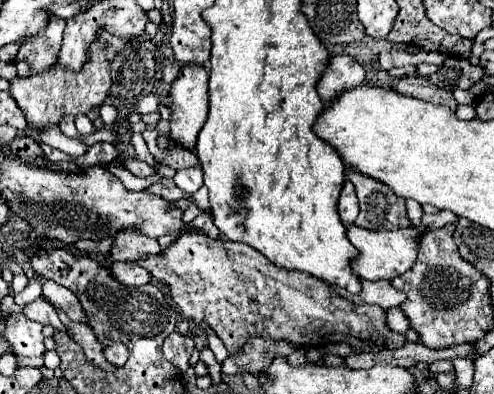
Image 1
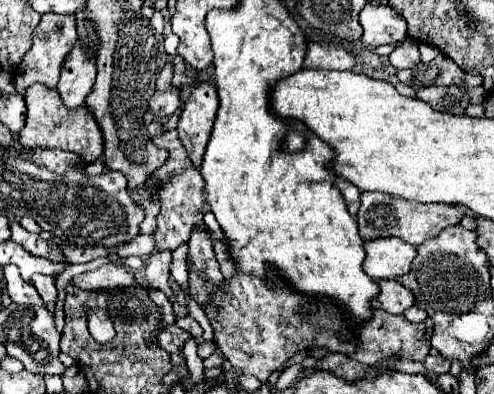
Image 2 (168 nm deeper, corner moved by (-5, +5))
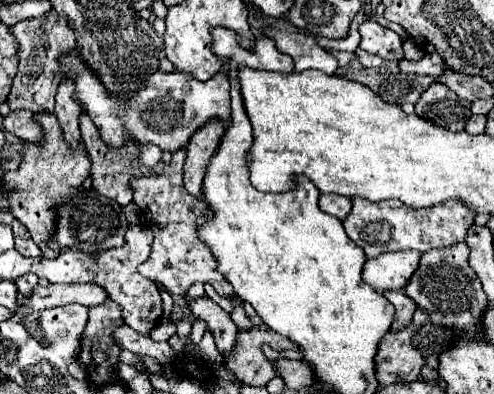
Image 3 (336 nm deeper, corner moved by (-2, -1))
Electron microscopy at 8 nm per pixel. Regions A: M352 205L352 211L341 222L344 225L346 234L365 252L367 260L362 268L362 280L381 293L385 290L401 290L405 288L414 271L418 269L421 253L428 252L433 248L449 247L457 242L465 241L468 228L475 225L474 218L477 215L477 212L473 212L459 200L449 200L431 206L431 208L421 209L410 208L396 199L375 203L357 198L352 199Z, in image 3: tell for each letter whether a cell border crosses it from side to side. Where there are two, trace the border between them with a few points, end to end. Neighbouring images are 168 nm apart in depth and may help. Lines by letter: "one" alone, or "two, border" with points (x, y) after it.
A: two, border (420, 253), (413, 249), (383, 251), (367, 259)

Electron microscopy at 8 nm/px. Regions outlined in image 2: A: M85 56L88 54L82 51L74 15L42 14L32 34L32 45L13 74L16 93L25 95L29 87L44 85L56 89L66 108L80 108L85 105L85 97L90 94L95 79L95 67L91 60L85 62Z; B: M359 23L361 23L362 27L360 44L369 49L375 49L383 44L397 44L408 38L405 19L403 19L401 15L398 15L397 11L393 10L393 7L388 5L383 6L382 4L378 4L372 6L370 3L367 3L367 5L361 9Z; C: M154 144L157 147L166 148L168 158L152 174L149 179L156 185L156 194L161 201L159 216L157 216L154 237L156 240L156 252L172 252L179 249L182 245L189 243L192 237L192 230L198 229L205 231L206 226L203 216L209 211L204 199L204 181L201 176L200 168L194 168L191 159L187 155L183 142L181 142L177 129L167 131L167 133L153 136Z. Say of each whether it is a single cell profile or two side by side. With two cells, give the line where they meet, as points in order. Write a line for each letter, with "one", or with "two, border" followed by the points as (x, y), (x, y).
A: two, border (78, 39), (75, 47), (62, 61), (56, 88)
B: one
C: one

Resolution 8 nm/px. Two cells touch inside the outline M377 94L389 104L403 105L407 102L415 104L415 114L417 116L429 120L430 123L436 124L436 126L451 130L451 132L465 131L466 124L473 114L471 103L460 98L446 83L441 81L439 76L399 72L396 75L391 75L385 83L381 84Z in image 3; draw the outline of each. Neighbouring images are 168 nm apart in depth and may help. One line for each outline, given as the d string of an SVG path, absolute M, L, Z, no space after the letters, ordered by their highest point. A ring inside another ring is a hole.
M399 72L386 79L377 94L389 104L404 103L415 104L417 100L430 87L441 81L439 76L420 75L416 73Z
M442 81L431 84L422 92L415 106L417 116L451 132L465 131L466 124L473 114L471 103L460 98Z

